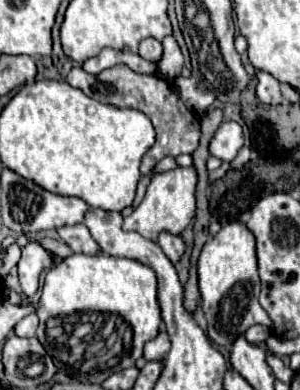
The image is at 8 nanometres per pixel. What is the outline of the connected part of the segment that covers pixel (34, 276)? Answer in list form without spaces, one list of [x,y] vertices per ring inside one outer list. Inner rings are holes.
[[[29,241],[23,249],[21,249],[21,261],[17,265],[19,269],[19,283],[21,289],[27,297],[33,297],[39,289],[39,279],[41,273],[47,269],[53,269],[61,263],[63,259],[57,257],[55,253],[51,253],[49,249],[45,249],[39,241]]]

